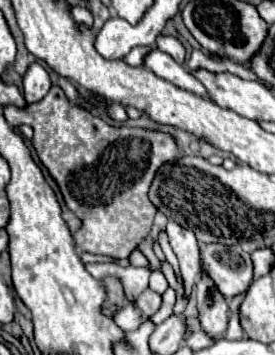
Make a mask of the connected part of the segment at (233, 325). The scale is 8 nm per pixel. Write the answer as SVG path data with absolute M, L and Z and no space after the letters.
M246 293L236 295L234 299L230 299L230 323L228 323L228 329L226 329L226 335L224 335L226 339L242 339L244 337L244 331L242 331L242 327L238 323L238 305L242 303L244 295Z

